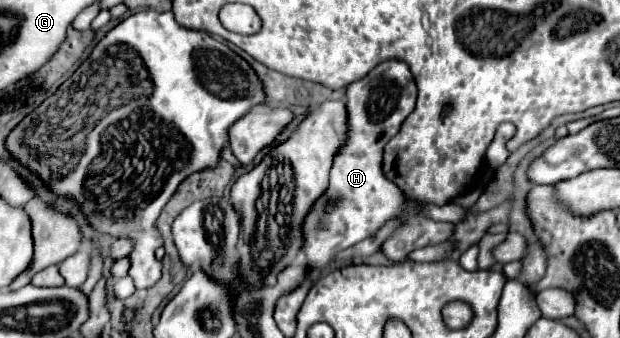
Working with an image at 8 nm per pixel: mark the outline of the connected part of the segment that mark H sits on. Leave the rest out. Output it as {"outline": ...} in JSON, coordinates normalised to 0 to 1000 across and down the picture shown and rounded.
{"outline":[[[621,178],[589,231],[560,254],[563,408],[540,462],[531,562],[508,598],[489,663],[489,751],[502,799],[521,793],[550,740],[602,698],[621,657],[640,651],[663,604],[663,586],[618,521],[618,432],[644,391],[647,361],[669,320],[673,254],[660,195],[650,178]]]}

